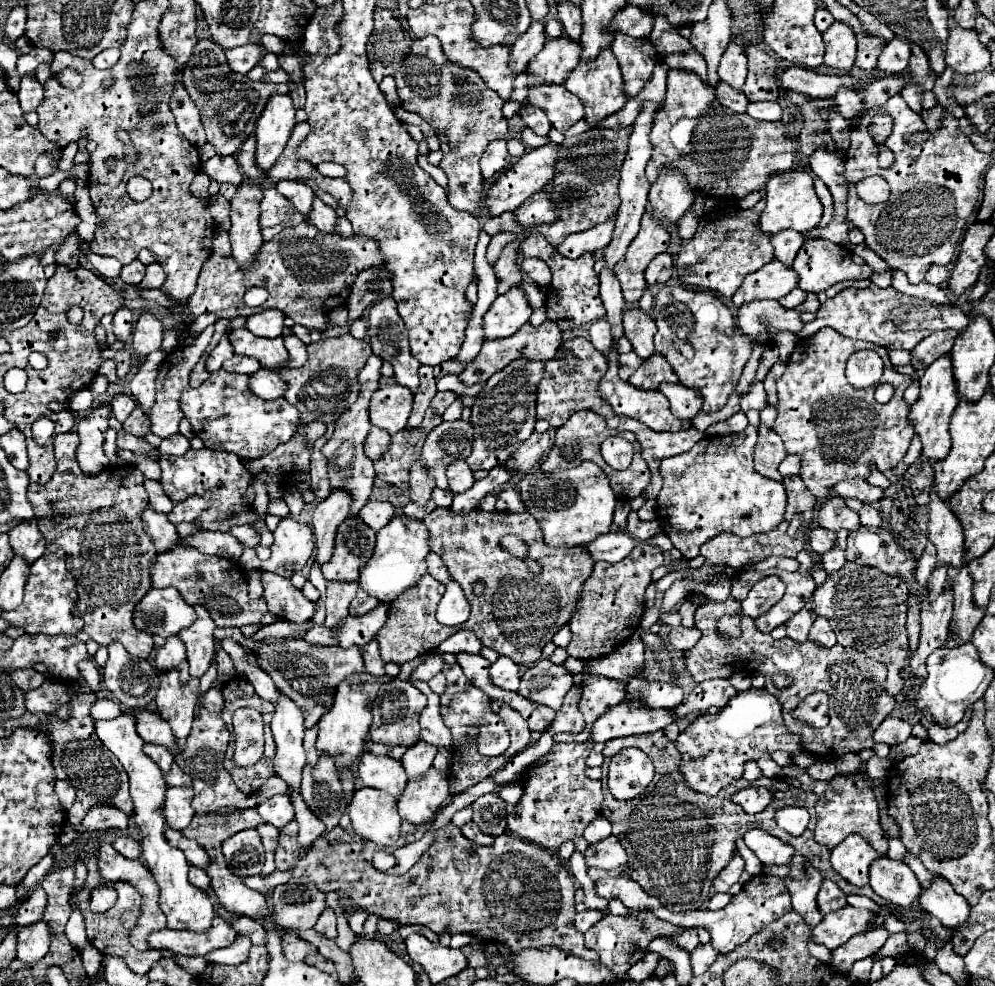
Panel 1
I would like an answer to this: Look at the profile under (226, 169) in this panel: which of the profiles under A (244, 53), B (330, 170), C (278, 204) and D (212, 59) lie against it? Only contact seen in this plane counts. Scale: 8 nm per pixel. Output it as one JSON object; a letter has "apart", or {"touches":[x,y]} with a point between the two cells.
{"A":"apart","B":"apart","C":"apart","D":{"touches":[225,155]}}

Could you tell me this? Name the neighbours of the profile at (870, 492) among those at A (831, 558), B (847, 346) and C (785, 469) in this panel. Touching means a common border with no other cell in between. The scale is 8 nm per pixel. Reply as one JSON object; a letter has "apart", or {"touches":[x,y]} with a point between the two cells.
{"A":"apart","B":{"touches":[847,480]},"C":"apart"}

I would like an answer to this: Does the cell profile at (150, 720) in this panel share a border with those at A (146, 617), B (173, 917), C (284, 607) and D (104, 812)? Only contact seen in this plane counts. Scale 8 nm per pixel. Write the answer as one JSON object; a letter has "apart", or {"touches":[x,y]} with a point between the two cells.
{"A":"apart","B":{"touches":[135,726]},"C":"apart","D":"apart"}

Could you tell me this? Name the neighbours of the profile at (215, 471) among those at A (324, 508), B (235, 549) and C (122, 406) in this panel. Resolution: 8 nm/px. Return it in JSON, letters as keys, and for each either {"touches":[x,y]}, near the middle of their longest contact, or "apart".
{"A":"apart","B":{"touches":[215,531]},"C":"apart"}

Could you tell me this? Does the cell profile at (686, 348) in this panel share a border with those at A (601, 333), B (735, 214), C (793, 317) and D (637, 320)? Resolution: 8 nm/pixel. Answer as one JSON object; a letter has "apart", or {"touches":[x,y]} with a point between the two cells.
{"A":"apart","B":{"touches":[701,290]},"C":{"touches":[741,330]},"D":{"touches":[656,330]}}

